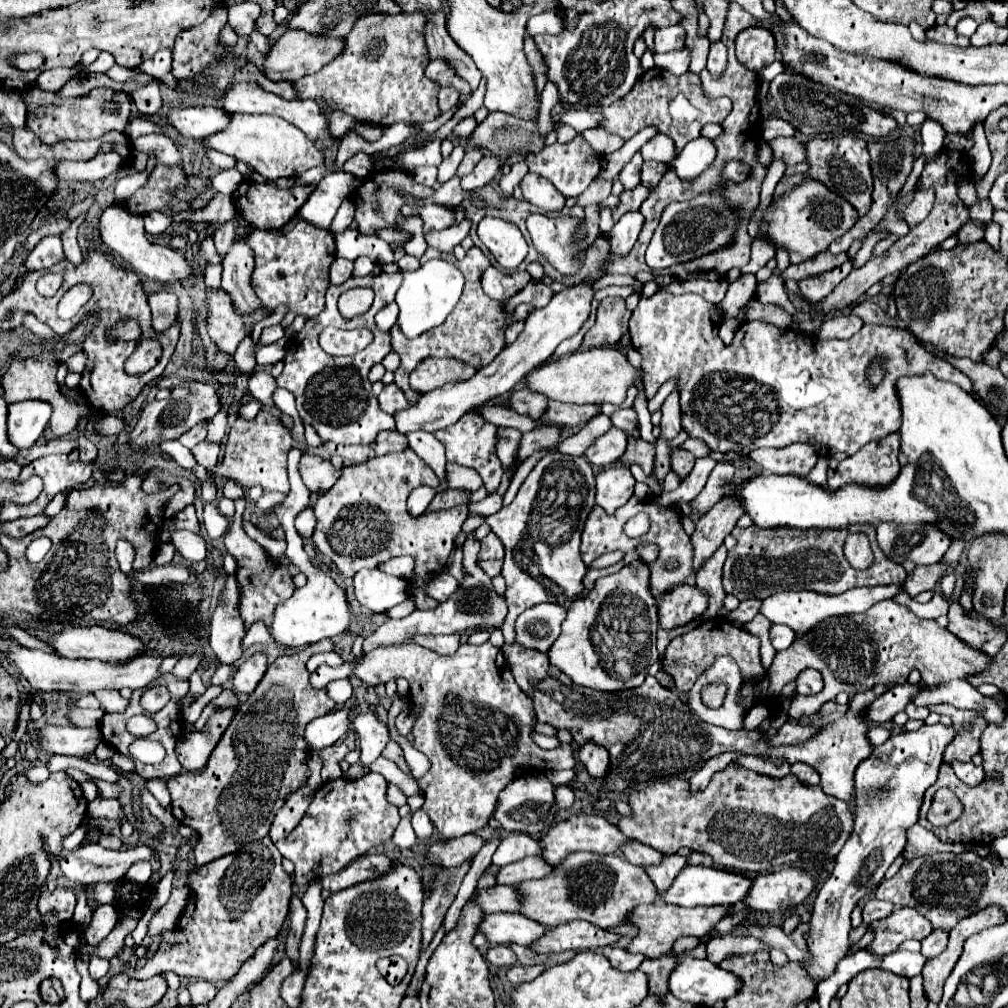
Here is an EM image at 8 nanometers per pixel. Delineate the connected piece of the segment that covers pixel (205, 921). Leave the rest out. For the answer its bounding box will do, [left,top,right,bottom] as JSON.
[124,841,293,983]

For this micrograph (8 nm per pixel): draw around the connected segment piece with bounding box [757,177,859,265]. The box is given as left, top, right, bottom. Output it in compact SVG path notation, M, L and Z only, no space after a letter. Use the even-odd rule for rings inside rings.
M805 177L791 191L785 191L779 199L769 203L757 237L771 241L775 249L787 249L791 265L797 265L827 251L829 245L843 237L857 221L859 215L849 201L829 191L821 181Z

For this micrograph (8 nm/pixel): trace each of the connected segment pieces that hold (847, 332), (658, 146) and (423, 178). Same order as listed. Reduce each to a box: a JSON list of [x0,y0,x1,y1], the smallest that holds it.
[[819,313,863,339],[641,135,677,163],[411,166,437,187]]

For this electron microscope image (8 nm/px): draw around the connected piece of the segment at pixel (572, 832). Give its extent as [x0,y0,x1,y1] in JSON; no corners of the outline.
[541,815,627,865]

